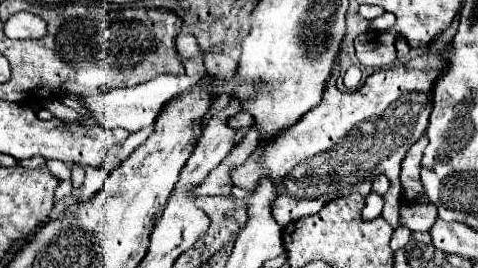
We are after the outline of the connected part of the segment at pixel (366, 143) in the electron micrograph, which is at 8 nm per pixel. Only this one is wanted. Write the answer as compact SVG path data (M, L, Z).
M426 54L416 60L410 60L406 66L384 70L384 76L369 76L361 88L354 92L338 92L336 78L330 76L322 102L316 108L308 110L304 118L292 124L292 128L284 128L280 136L268 140L264 148L256 148L244 164L232 168L232 184L254 192L260 178L272 176L272 180L276 180L278 192L276 204L272 204L272 216L280 226L288 226L292 220L316 214L324 204L334 198L348 196L354 192L368 196L368 192L372 190L372 182L378 174L386 174L390 178L396 208L396 204L400 202L400 162L404 160L408 148L426 132L432 110L432 86L440 76L442 68L442 56Z

